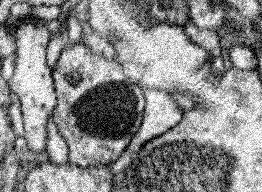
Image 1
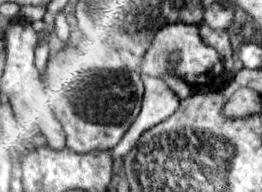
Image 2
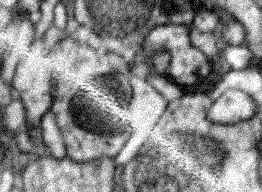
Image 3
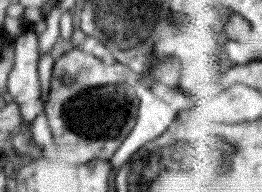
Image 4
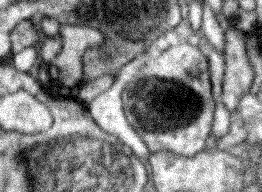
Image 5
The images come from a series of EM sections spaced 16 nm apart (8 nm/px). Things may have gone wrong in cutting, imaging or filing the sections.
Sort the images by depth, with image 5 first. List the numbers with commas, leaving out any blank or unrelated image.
5, 4, 3, 2, 1

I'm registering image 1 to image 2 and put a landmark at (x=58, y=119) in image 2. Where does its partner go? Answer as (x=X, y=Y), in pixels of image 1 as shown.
(x=62, y=134)

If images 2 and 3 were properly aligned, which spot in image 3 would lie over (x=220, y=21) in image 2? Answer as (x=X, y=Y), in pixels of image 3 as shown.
(x=209, y=23)

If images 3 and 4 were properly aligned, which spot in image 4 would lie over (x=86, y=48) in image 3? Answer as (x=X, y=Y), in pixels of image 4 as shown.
(x=93, y=58)

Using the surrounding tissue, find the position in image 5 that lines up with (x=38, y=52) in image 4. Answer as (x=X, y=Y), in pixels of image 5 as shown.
(x=223, y=45)

